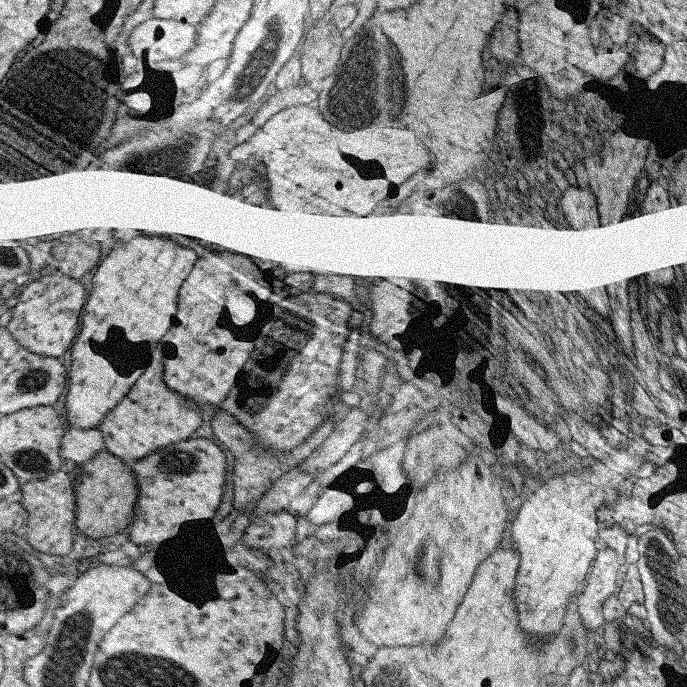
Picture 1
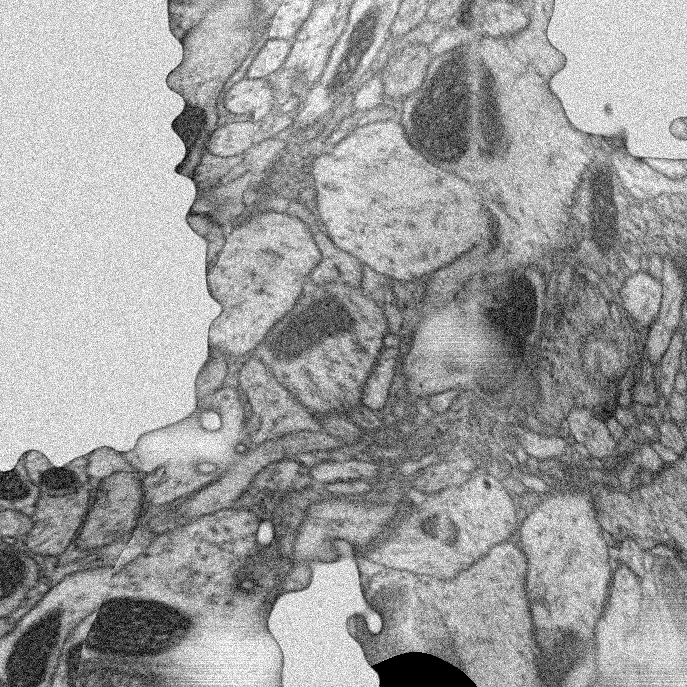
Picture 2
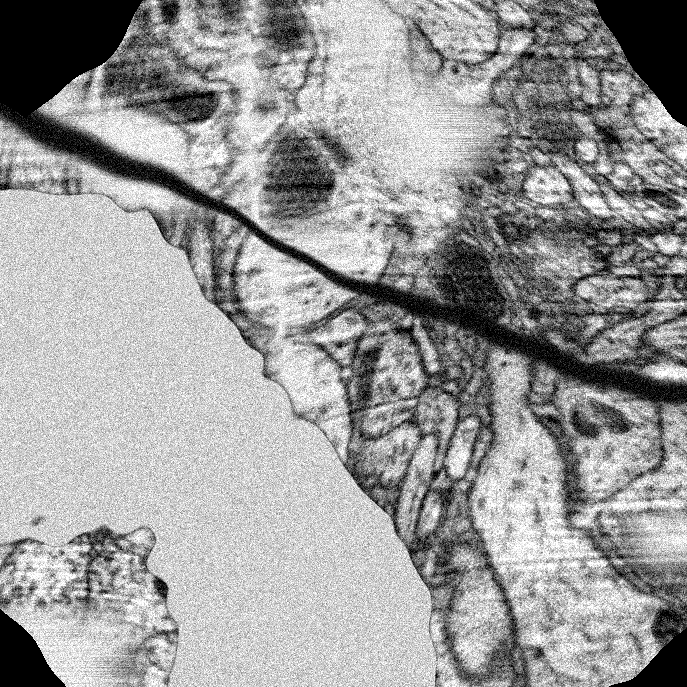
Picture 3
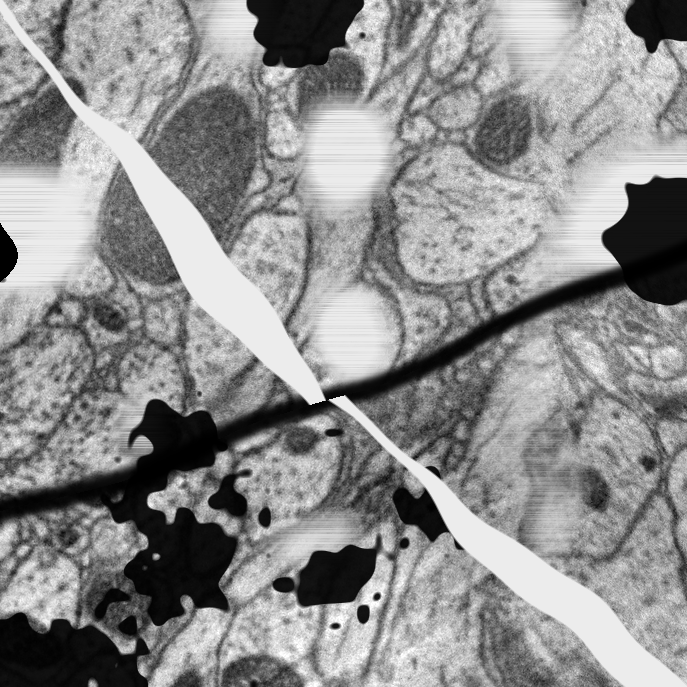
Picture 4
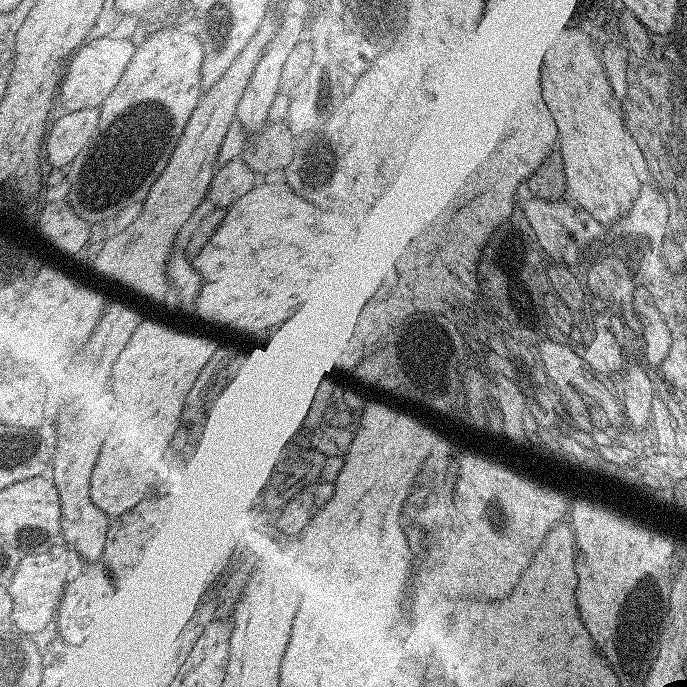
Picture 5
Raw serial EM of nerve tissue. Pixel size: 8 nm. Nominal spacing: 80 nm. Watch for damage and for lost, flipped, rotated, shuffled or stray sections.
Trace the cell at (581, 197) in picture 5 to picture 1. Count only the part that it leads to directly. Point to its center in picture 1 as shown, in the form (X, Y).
(556, 42)

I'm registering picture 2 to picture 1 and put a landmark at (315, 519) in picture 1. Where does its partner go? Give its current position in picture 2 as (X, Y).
(327, 479)

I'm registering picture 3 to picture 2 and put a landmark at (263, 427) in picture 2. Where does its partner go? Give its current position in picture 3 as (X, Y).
(395, 484)

